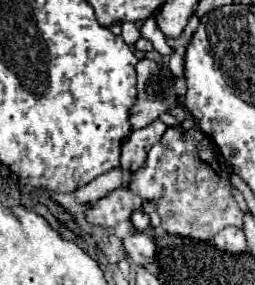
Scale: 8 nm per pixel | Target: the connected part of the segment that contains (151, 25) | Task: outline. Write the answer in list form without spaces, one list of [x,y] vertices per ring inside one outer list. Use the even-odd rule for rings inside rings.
[[[148,19],[148,21],[142,25],[140,37],[148,39],[148,41],[152,43],[154,49],[163,56],[170,55],[173,52],[173,49],[166,45],[166,39],[164,39],[162,31],[156,27],[156,21],[154,21],[154,19]]]

